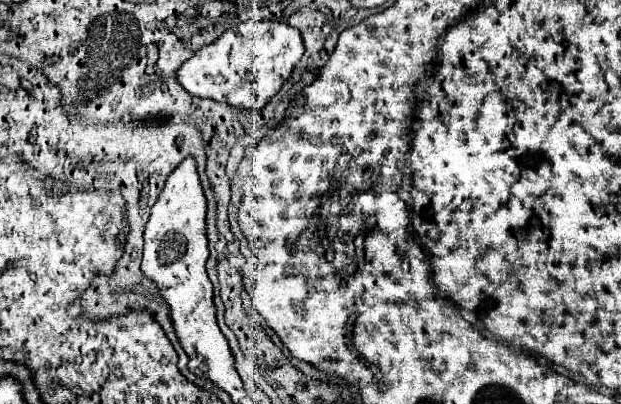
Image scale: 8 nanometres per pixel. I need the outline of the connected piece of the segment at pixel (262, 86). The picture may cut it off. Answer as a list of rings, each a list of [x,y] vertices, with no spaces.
[[[249,20],[235,28],[225,30],[213,44],[203,46],[199,52],[195,52],[193,58],[189,58],[179,70],[177,80],[179,84],[191,94],[199,98],[211,98],[215,102],[229,104],[237,110],[255,110],[261,112],[267,102],[281,90],[281,86],[289,80],[289,76],[295,70],[295,64],[301,60],[305,48],[303,40],[297,28],[281,22],[261,22],[261,20]]]

